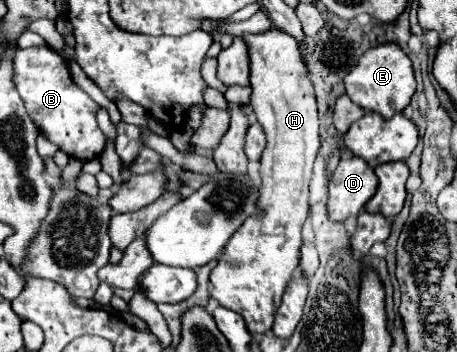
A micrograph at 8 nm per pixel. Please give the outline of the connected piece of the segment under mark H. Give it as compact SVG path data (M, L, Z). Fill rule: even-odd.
M269 28L261 34L245 34L243 38L251 68L251 108L267 136L257 198L263 214L249 216L225 246L223 256L211 270L211 296L221 306L239 312L251 334L265 334L273 326L285 284L299 266L301 228L309 212L309 182L321 142L315 94L309 86L303 86L305 66L301 64L293 36Z

